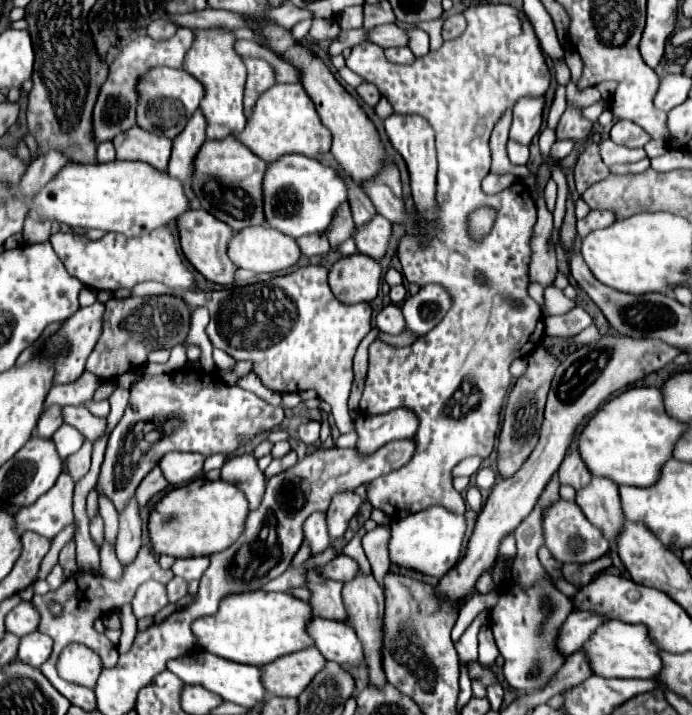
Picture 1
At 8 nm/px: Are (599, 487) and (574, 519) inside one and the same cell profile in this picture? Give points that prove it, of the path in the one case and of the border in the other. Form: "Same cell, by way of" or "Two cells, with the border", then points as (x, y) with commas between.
Two cells, with the border (575, 501), (577, 507), (581, 508), (584, 516), (607, 537), (612, 550)

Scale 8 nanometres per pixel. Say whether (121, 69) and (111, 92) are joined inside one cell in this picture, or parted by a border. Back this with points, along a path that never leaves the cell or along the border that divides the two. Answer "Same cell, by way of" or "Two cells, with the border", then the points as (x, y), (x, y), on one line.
Same cell, by way of (119, 81)

